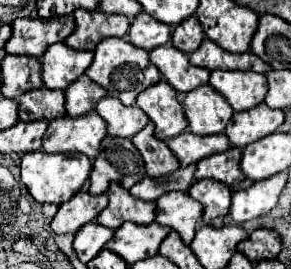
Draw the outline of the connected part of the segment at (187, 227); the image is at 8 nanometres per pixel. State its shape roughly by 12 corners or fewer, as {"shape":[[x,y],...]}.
{"shape":[[187,192],[157,200],[155,222],[191,244],[203,206]]}

